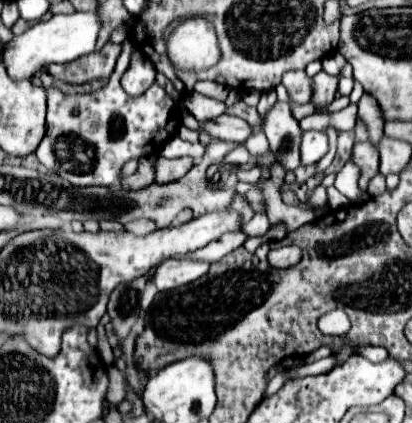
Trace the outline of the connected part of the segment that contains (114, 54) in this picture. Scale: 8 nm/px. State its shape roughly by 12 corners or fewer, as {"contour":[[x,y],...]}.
{"contour":[[107,41],[101,51],[47,73],[71,85],[111,75],[121,45]]}

